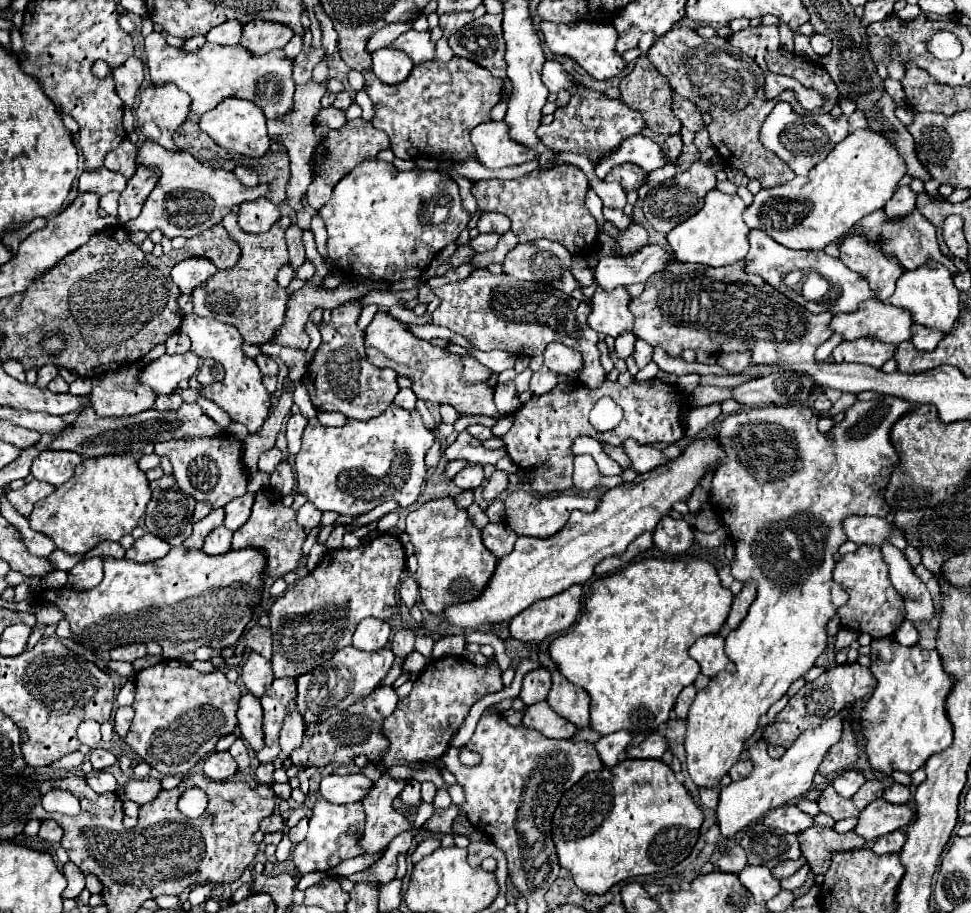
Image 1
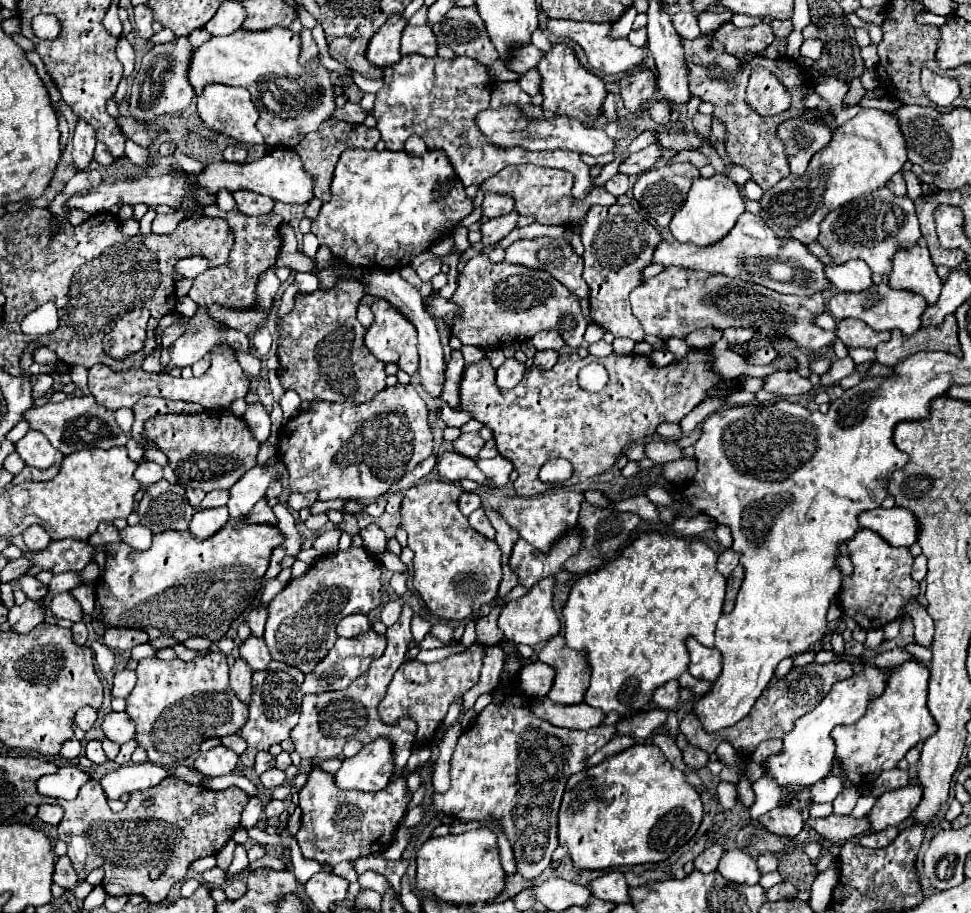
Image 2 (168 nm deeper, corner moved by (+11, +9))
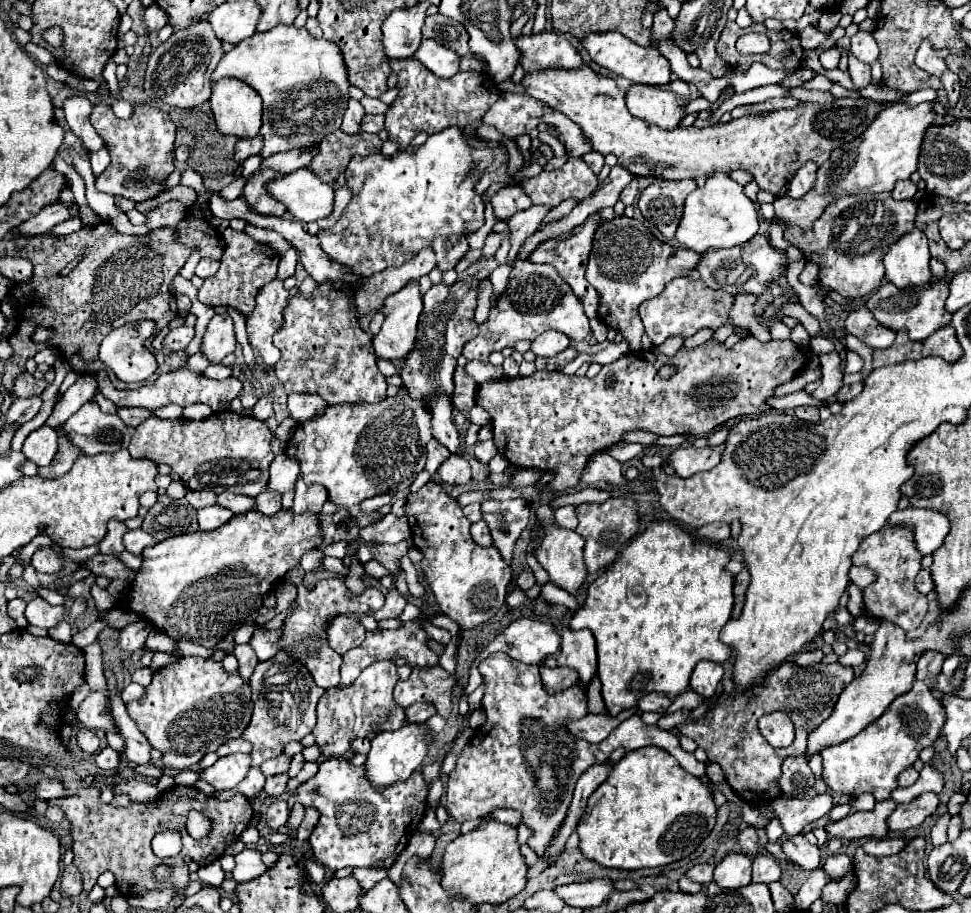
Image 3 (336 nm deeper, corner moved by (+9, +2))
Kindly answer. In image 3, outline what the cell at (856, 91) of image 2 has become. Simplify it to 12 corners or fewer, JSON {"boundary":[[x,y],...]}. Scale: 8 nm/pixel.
{"boundary":[[850,57],[848,73],[856,87],[870,83],[870,65]]}

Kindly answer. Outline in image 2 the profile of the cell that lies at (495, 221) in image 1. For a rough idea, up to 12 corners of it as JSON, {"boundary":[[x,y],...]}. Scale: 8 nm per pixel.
{"boundary":[[486,194],[482,216],[496,218],[514,210],[514,200],[504,194]]}

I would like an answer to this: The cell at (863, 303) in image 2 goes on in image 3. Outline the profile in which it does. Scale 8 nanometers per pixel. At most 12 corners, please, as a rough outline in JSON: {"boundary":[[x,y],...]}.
{"boundary":[[948,279],[882,285],[868,309],[888,329],[922,341],[946,327]]}

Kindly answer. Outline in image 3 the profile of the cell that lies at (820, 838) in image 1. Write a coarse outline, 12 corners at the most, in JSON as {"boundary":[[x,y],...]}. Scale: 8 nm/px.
{"boundary":[[896,803],[856,811],[826,831],[830,837],[884,839]]}

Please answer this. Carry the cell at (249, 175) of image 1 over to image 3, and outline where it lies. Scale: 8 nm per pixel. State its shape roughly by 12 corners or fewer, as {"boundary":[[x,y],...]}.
{"boundary":[[262,135],[238,139],[234,159],[246,161],[262,149]]}

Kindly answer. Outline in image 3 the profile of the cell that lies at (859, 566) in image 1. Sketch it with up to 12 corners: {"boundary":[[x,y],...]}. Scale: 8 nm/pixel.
{"boundary":[[884,525],[852,557],[876,583],[866,611],[914,631],[926,595],[910,525]]}

